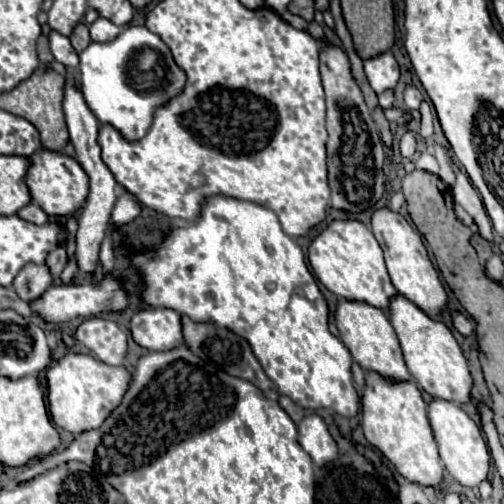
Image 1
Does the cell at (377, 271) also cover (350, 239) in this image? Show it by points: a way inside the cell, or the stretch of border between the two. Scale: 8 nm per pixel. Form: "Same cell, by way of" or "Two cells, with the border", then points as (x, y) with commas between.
Same cell, by way of (380, 270), (365, 246)

